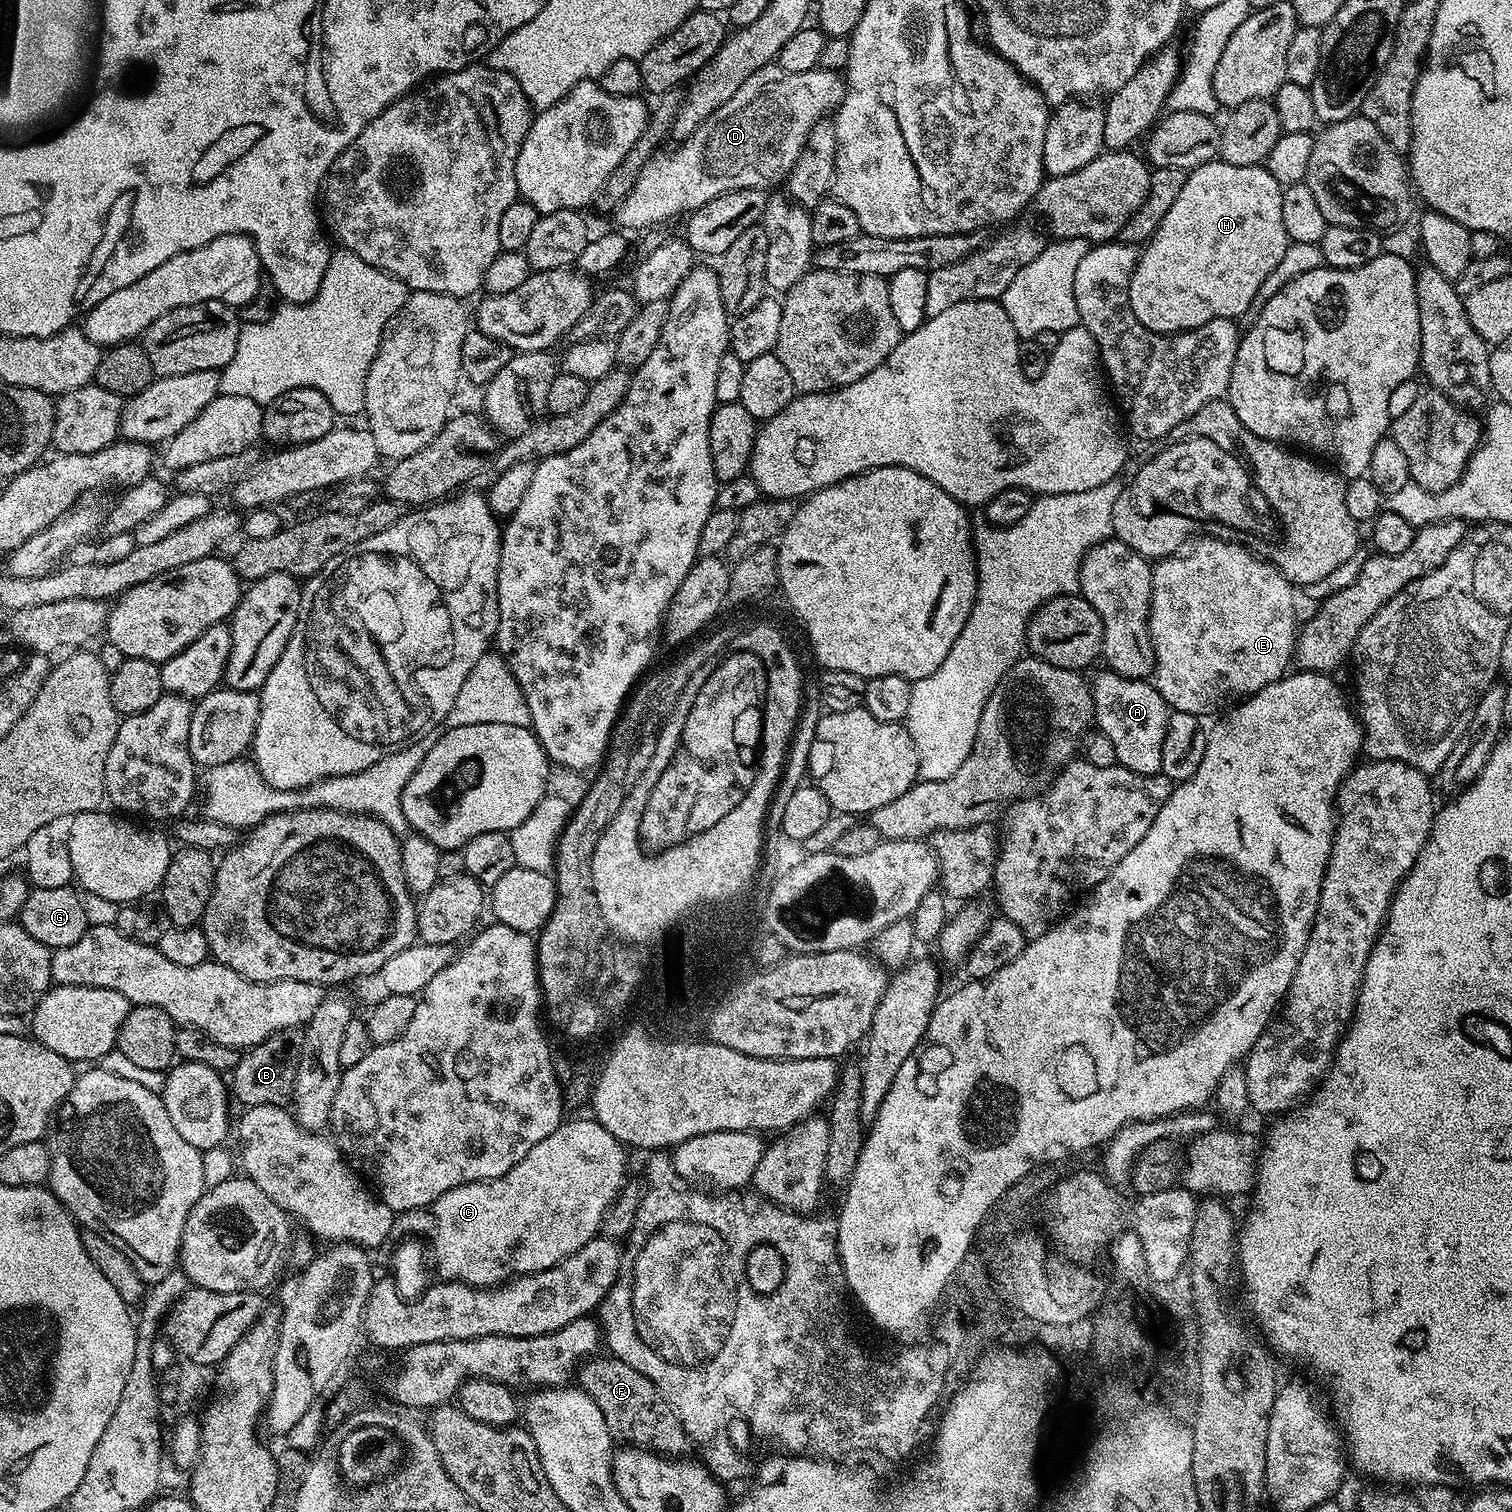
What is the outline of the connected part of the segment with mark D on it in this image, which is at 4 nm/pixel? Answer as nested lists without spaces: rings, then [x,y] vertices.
[[[773,62],[766,65],[762,70],[750,74],[750,78],[746,78],[746,82],[742,82],[742,86],[738,86],[734,98],[730,98],[730,102],[726,102],[726,106],[718,106],[718,110],[714,110],[714,114],[710,114],[710,118],[706,118],[706,122],[702,122],[702,126],[698,130],[694,130],[692,136],[688,136],[675,145],[676,149],[673,152],[657,150],[652,153],[652,157],[646,162],[646,166],[642,166],[642,174],[638,174],[638,182],[634,182],[630,194],[626,194],[626,198],[622,198],[622,202],[615,210],[614,219],[621,224],[617,225],[624,230],[629,230],[628,228],[648,228],[644,230],[652,230],[655,224],[664,224],[667,220],[674,219],[675,216],[682,215],[681,217],[683,217],[685,213],[691,214],[695,212],[703,204],[710,202],[710,198],[718,198],[718,194],[726,194],[743,188],[775,189],[772,187],[779,180],[781,183],[794,166],[794,162],[798,162],[798,154],[802,154],[802,150],[806,146],[806,138],[810,138],[810,130],[814,130],[814,126],[818,121],[825,119],[829,113],[840,107],[840,103],[844,101],[845,87],[846,84],[841,73],[825,72],[821,67],[811,68],[802,74],[790,74],[790,70],[782,70],[779,64]]]

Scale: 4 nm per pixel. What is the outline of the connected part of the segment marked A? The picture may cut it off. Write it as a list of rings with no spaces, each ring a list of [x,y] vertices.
[[[1103,670],[1091,677],[1092,711],[1094,724],[1104,731],[1112,743],[1115,763],[1143,776],[1154,776],[1162,766],[1162,738],[1166,738],[1166,726],[1170,709],[1155,683],[1148,680],[1127,680],[1117,672]]]

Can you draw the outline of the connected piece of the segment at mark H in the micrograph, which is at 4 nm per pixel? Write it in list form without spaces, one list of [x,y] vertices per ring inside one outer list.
[[[1217,158],[1191,169],[1174,206],[1139,253],[1128,287],[1134,318],[1152,332],[1179,334],[1218,318],[1243,317],[1290,243],[1282,222],[1283,193],[1284,188],[1264,166],[1230,166]]]

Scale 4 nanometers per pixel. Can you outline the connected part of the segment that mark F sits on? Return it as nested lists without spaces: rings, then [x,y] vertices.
[[[597,1354],[585,1359],[578,1369],[579,1387],[594,1398],[598,1410],[602,1410],[602,1418],[606,1418],[606,1426],[617,1441],[628,1446],[647,1448],[650,1452],[658,1452],[669,1458],[684,1458],[693,1451],[694,1445],[689,1440],[682,1422],[678,1422],[678,1414],[670,1406],[670,1402],[646,1378],[646,1374],[638,1374],[634,1366],[626,1366],[617,1356]]]

